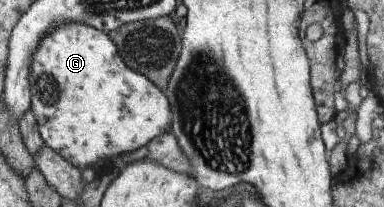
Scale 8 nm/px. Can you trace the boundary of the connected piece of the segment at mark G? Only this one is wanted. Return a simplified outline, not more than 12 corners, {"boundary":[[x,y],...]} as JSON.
{"boundary":[[80,22],[43,39],[31,108],[81,170],[149,145],[171,101]]}

